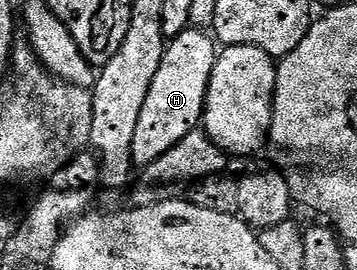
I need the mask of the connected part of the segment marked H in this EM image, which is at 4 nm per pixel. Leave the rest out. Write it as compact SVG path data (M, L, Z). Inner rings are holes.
M187 29L167 44L158 74L154 76L135 126L132 162L137 168L143 169L158 161L158 157L174 149L186 133L201 126L210 73L214 73L217 54L217 40L204 29Z

